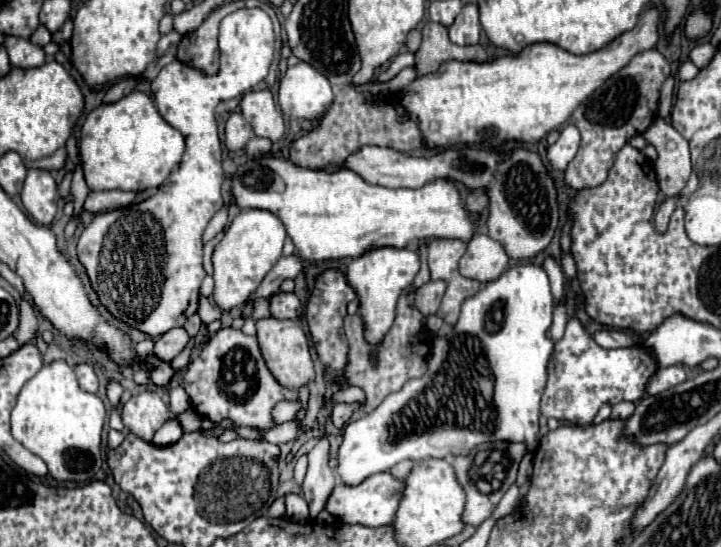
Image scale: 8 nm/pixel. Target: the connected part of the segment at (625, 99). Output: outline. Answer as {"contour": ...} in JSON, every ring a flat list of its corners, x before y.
{"contour":[[645,50,631,58,631,62,617,74,607,78,579,108,573,112,571,122,581,132,581,146,577,156,565,170,565,182,575,188,593,188,607,178,607,170,621,146,635,134,643,134,657,118,659,92,671,74,669,62,657,50]]}

